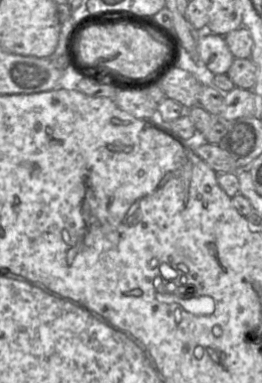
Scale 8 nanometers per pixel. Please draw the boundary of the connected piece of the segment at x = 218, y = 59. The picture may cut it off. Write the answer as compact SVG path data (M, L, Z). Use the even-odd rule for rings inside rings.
M202 32L198 43L198 57L214 75L228 74L235 59L224 36Z

